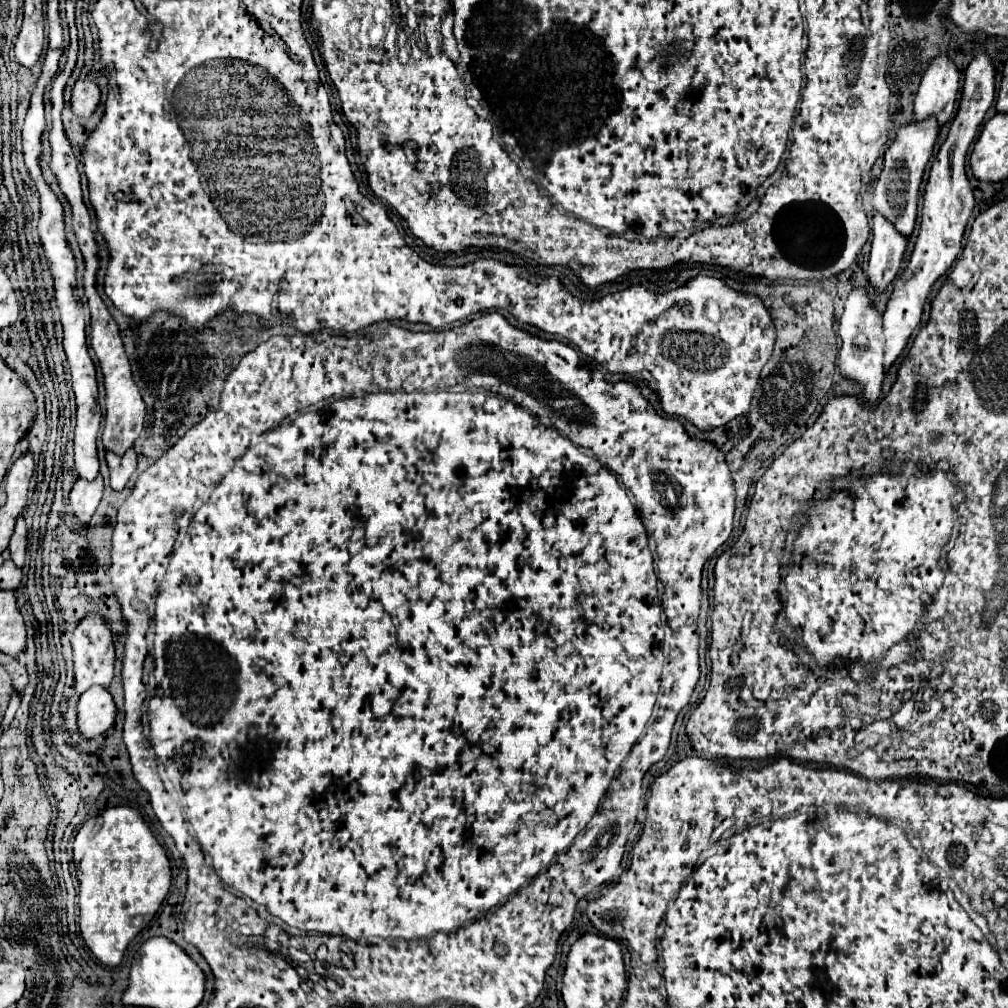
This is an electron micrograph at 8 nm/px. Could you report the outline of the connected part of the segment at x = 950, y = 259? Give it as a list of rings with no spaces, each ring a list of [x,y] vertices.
[[[977,54],[965,72],[961,102],[959,102],[959,110],[951,122],[949,136],[943,142],[939,154],[935,156],[931,172],[929,172],[929,182],[927,182],[925,194],[923,194],[925,200],[923,200],[921,228],[919,228],[919,236],[915,240],[915,250],[913,250],[909,266],[905,268],[901,278],[893,282],[893,294],[891,294],[891,298],[887,302],[887,310],[883,314],[883,332],[885,332],[883,368],[885,368],[885,372],[889,372],[893,362],[905,350],[913,330],[921,324],[923,308],[925,308],[925,302],[929,298],[933,284],[937,282],[937,278],[941,278],[951,268],[951,264],[955,262],[955,258],[961,252],[961,240],[965,234],[965,226],[967,226],[967,220],[975,206],[973,188],[965,174],[965,158],[967,158],[969,146],[975,140],[977,130],[985,118],[985,112],[993,104],[993,98],[995,98],[995,72],[993,72],[991,60],[987,58],[987,54]]]

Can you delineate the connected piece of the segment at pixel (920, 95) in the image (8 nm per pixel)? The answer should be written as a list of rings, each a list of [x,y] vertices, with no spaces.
[[[939,54],[935,60],[931,60],[929,70],[923,74],[919,92],[915,96],[913,108],[915,120],[921,122],[933,116],[937,120],[937,126],[943,128],[953,118],[957,90],[959,90],[957,68],[945,54]]]

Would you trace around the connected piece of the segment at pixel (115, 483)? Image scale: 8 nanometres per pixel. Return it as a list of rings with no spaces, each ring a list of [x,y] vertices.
[[[131,448],[129,452],[125,452],[125,456],[117,456],[117,454],[111,454],[107,452],[107,466],[109,466],[109,478],[111,478],[111,488],[121,492],[131,474],[135,472],[137,468],[137,456],[135,456],[135,450]]]

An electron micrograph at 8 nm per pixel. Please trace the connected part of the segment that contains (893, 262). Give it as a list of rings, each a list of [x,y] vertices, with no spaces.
[[[875,212],[871,230],[871,256],[867,266],[869,286],[873,292],[885,292],[887,286],[895,280],[905,248],[907,238],[901,236],[893,224],[889,224],[889,220]]]

